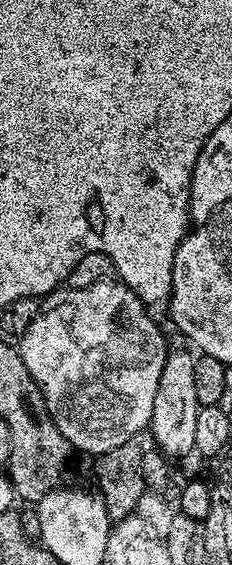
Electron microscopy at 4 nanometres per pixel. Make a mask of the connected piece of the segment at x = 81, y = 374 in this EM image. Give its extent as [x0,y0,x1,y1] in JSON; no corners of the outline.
[19,280,167,456]

